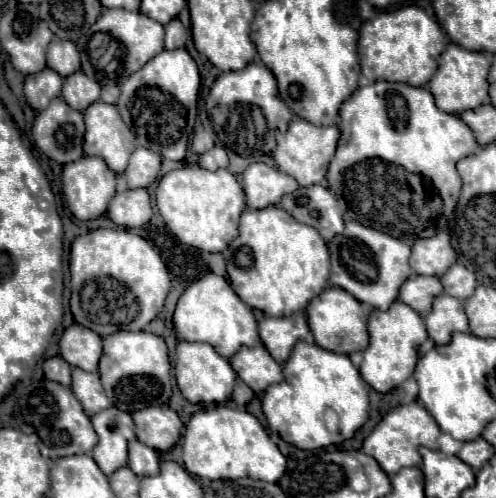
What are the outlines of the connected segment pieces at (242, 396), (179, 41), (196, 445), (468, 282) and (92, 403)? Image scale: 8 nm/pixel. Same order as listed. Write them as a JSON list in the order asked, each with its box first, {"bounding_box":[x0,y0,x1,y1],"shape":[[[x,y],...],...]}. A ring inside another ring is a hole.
[{"bounding_box":[232,382,254,406],"shape":[[[238,382],[238,384],[236,384],[236,390],[232,392],[232,400],[234,400],[236,404],[240,404],[240,406],[246,406],[252,398],[254,398],[254,392],[252,392],[244,382]]]},{"bounding_box":[166,18,188,50],"shape":[[[174,18],[172,22],[168,22],[166,26],[166,50],[176,50],[176,48],[184,48],[186,40],[188,40],[188,30],[182,26],[182,22],[178,18]]]},{"bounding_box":[182,406,286,482],"shape":[[[228,406],[202,410],[190,418],[186,424],[186,450],[182,444],[182,460],[190,474],[208,480],[236,480],[248,476],[264,482],[278,482],[286,470],[286,458],[270,440],[264,426],[250,412]]]},{"bounding_box":[442,264,476,300],"shape":[[[454,264],[448,274],[444,274],[442,280],[442,286],[444,286],[444,292],[454,296],[454,298],[460,298],[460,300],[466,300],[474,294],[474,288],[476,288],[476,278],[474,274],[462,266],[462,264]]]},{"bounding_box":[72,368,112,416],"shape":[[[74,368],[72,370],[72,392],[80,400],[80,404],[84,406],[84,412],[88,416],[112,406],[112,402],[104,394],[104,388],[100,386],[98,374]]]}]

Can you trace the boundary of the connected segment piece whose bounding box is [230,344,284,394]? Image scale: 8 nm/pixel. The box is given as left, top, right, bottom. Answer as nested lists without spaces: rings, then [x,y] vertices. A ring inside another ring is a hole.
[[[262,344],[236,352],[230,358],[230,362],[232,362],[232,368],[236,370],[236,374],[256,394],[262,394],[270,384],[284,380],[282,368],[274,362],[274,358],[268,354],[268,350]]]

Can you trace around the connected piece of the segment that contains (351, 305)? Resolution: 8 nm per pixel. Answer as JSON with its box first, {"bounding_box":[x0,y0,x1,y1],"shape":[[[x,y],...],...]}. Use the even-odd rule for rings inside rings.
{"bounding_box":[308,288,368,354],"shape":[[[326,288],[320,296],[316,296],[308,308],[308,326],[314,334],[318,346],[332,350],[336,354],[352,354],[362,352],[368,346],[368,330],[366,330],[366,316],[362,314],[362,306],[352,294],[342,288]]]}

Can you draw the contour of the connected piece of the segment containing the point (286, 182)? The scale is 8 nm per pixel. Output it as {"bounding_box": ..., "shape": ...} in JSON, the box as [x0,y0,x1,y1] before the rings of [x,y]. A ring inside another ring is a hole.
{"bounding_box":[242,162,298,210],"shape":[[[264,162],[250,164],[242,172],[242,188],[246,194],[246,204],[252,210],[264,206],[276,206],[284,194],[298,188],[296,180]]]}

